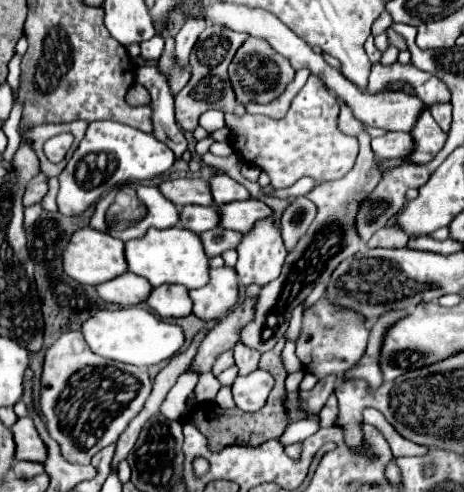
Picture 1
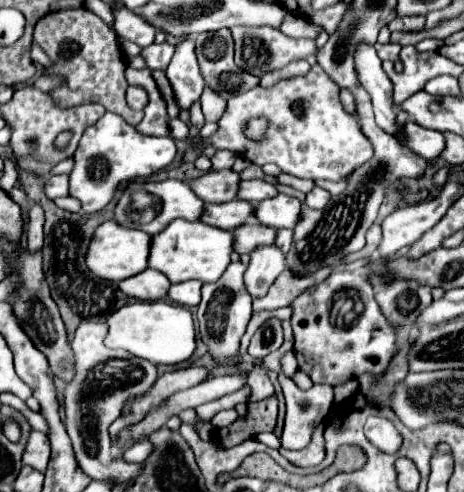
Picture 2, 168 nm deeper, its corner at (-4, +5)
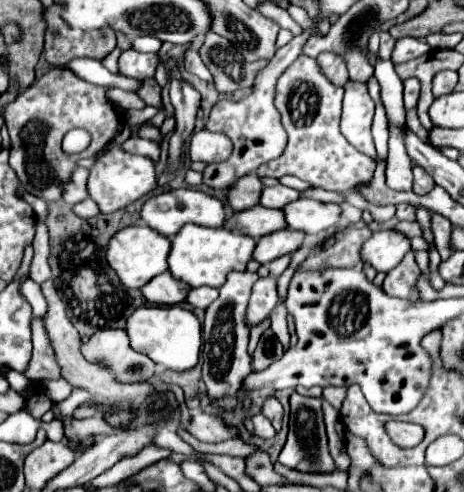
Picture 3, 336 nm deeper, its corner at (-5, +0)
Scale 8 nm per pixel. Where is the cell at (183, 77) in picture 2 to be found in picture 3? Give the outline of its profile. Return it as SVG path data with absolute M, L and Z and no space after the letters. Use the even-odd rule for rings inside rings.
M172 79L168 87L170 87L170 103L174 107L176 117L176 129L174 135L170 137L168 169L176 169L182 143L186 141L186 137L190 137L194 129L194 121L200 109L200 93L186 79Z

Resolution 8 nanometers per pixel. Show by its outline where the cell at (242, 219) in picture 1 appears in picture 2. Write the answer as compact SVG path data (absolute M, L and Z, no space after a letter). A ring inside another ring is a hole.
M279 194L275 198L267 198L263 202L259 202L255 208L259 208L259 212L255 214L255 218L261 224L267 224L271 228L295 228L295 224L301 220L301 208L303 202L299 198L287 196L287 194Z

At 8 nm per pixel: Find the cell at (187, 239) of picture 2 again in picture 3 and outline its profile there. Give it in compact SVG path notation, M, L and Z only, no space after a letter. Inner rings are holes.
M184 225L180 233L172 239L172 247L168 253L168 271L178 279L188 283L190 287L220 287L226 281L230 271L244 271L246 263L252 257L256 241L252 237L232 233L228 229L210 229L200 225Z

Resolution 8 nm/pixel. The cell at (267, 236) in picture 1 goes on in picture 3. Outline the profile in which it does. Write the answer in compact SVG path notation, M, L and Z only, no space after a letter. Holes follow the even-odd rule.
M274 275L260 277L254 283L252 295L250 295L250 303L248 303L248 311L246 311L248 325L252 327L252 325L260 323L276 307L276 301L278 301L276 277Z

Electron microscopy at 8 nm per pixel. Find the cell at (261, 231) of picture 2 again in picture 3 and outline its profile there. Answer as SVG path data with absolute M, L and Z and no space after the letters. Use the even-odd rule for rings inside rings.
M282 229L280 233L268 233L268 237L258 239L252 259L258 263L270 263L272 259L278 259L286 253L294 253L302 243L304 243L302 231Z

